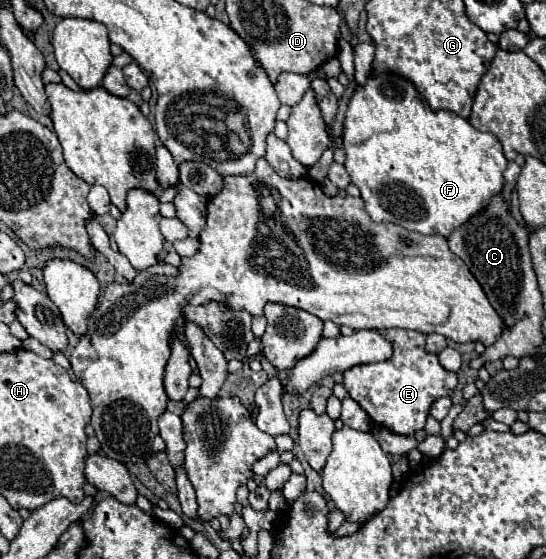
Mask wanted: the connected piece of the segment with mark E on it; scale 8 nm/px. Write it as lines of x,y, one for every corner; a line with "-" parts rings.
403,328
383,330
381,334
393,340
393,356
385,362
349,368
343,374
343,386
375,424
387,428
393,434
413,436
425,426
431,404
437,398
449,396
453,392
457,386
457,374
445,372
437,360
437,354
429,354
425,350
425,334

